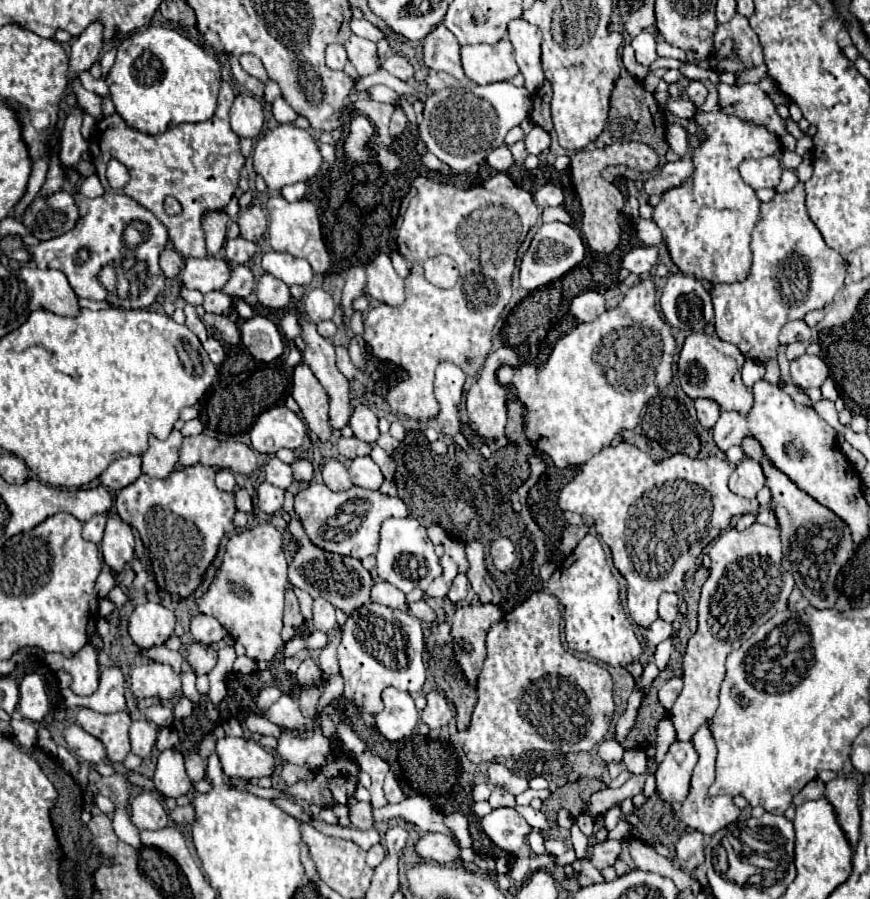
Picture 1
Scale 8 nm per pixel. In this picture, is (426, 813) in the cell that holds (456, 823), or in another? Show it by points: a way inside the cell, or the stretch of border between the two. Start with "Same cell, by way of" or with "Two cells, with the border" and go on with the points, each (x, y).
Two cells, with the border (444, 815), (445, 826), (459, 839), (459, 845)

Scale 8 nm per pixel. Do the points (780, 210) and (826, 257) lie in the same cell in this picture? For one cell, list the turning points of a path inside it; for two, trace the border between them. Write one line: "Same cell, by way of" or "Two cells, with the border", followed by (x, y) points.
Same cell, by way of (802, 231)

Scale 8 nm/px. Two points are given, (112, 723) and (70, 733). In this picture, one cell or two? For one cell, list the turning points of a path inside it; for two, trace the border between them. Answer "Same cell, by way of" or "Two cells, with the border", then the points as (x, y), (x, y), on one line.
Two cells, with the border (75, 722), (85, 732), (89, 732), (91, 736), (95, 736), (95, 738), (103, 742), (107, 751), (107, 760)

